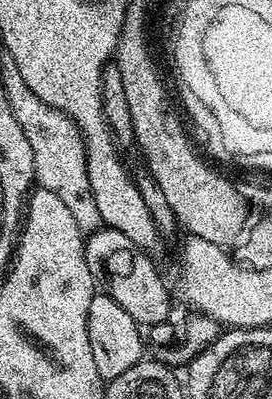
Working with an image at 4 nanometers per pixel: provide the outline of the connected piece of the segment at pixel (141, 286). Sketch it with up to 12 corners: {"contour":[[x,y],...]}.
{"contour":[[123,233],[85,239],[104,294],[142,328],[166,322],[169,287]]}

